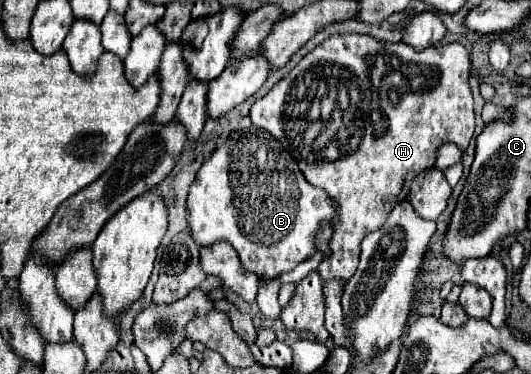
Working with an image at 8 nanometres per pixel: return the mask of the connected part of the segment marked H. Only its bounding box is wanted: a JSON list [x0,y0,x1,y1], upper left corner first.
[249,35,475,281]

